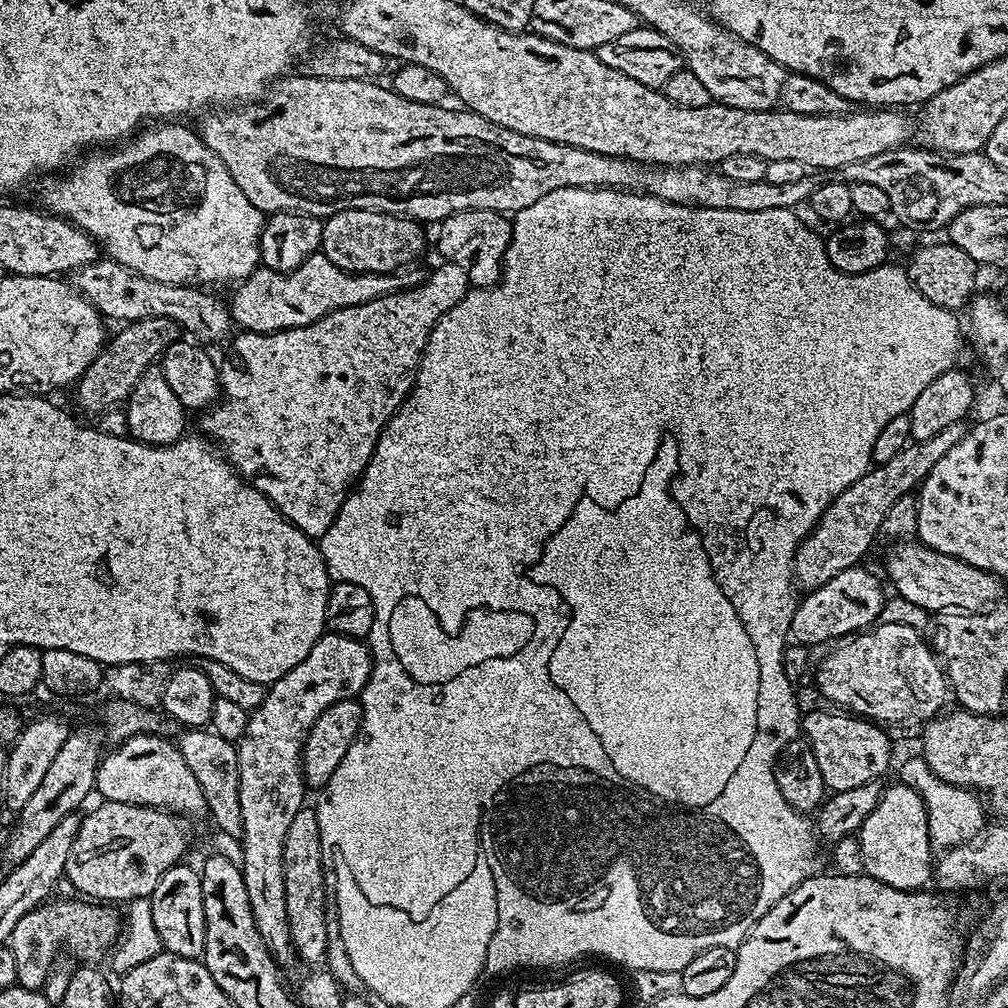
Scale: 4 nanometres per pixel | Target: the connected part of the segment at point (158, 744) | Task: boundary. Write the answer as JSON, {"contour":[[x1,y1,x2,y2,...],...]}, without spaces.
{"contour":[[160,734,135,736,129,740,121,740,115,745,112,753,105,755,96,766,95,791,101,792,104,800,126,802,127,804,145,804,147,808,162,808,166,812,179,814,181,817,196,816,205,811,202,786,198,786,198,778,186,766,186,758,182,758,179,747,172,744]]}

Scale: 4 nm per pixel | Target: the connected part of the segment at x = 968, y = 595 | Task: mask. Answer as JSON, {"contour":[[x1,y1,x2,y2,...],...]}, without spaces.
{"contour":[[909,538,893,548,896,549,888,556,888,576,896,587,895,595,914,602,929,614,979,612,991,608,1005,595,1005,585,999,576,978,570,978,566,970,566,950,554,928,548,915,539]]}

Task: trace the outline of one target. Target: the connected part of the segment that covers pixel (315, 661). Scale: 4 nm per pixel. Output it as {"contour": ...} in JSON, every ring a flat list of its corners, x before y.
{"contour":[[325,631,320,641,282,678,267,685,262,706,250,713,246,734,240,741,240,801,244,835,244,881,250,897,254,926,262,934,277,965,294,960,290,926,286,918,286,878,284,877,284,843,286,829,294,814,305,807,304,771,300,756,304,739,314,722,334,702,359,697,372,673,372,649,363,639,340,636]]}

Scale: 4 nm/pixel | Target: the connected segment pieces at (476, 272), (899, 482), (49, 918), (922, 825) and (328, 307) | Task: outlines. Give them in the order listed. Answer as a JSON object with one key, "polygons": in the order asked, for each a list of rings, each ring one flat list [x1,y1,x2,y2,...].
{"polygons":[[[462,211,446,217,439,223,438,250,445,263,461,265,467,270,473,287,491,288,503,275,504,256,512,243,512,223,503,214,494,211]],[[961,422,946,427,929,441,915,441,903,448,890,462,878,464,868,469,858,482,851,484,830,507,820,515,820,521,812,533,803,540,796,551,796,567,794,580,801,589,811,590,826,586,830,578,842,574,842,570,850,570,861,563,860,560,872,548,872,543,880,536,880,527,889,512,890,506,898,502,898,498,909,495,919,489,924,479,934,470,934,465,941,460,958,442,962,442,968,433,969,425]],[[84,898,76,900,56,900,45,902,40,907,30,910,14,926,10,946,14,950,14,959,18,966,17,985,28,988,43,989,47,982,48,974,53,968,54,961,60,955,60,948,65,948,72,956,77,956,80,962,96,962,100,955,107,953,118,940,118,916,116,920,115,907,104,902,89,902]],[[911,783,887,785,873,812,862,822,858,835,863,848,864,871,886,886,918,892,934,876,934,849,930,842,928,811]],[[318,251,293,272,275,272,263,266,257,267,247,280,235,285,236,293,230,299,230,311,233,321,241,329,249,332,281,332,287,328,306,326,334,310,365,304,391,292,403,292,405,288,419,284,421,279,422,273,416,266,395,274,348,272,334,266,323,251]]]}

